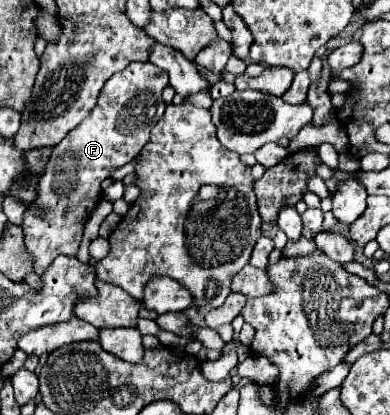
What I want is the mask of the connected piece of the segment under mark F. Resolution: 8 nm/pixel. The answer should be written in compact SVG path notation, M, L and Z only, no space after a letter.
M152 62L128 64L104 84L92 114L54 146L46 172L40 178L36 198L26 208L22 224L26 252L32 256L38 276L56 256L78 254L84 224L102 198L102 180L140 154L150 138L152 126L164 114L166 102L162 100L162 90L166 84L168 74L160 72Z

